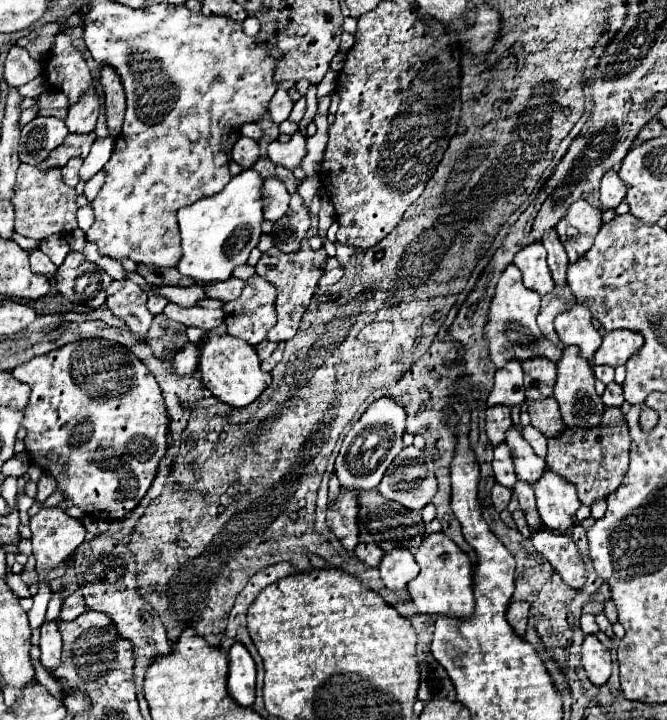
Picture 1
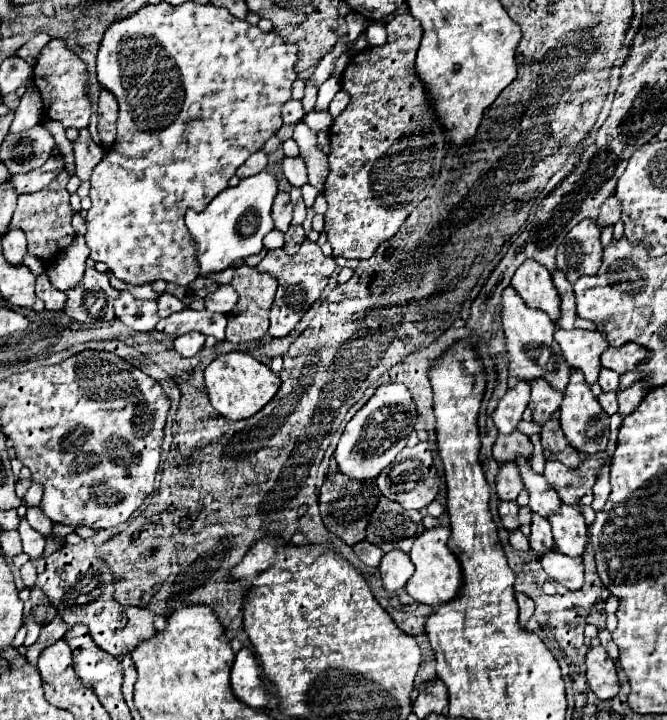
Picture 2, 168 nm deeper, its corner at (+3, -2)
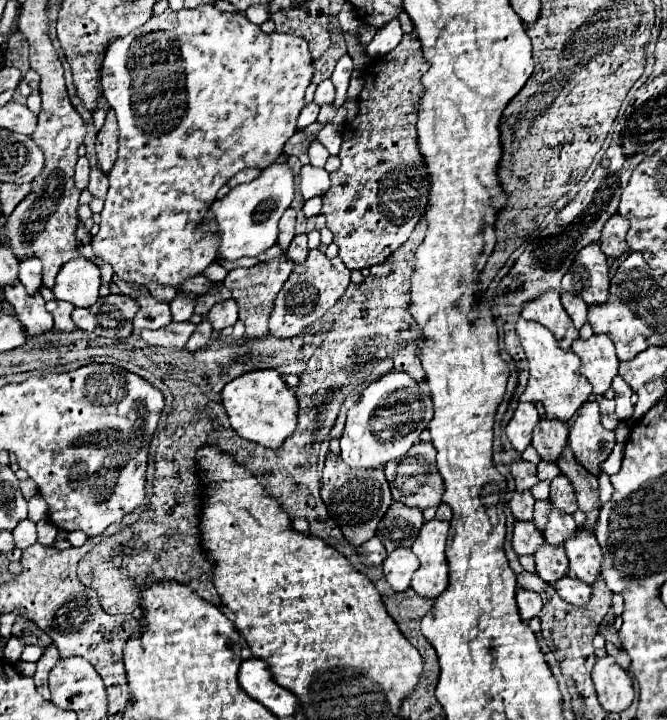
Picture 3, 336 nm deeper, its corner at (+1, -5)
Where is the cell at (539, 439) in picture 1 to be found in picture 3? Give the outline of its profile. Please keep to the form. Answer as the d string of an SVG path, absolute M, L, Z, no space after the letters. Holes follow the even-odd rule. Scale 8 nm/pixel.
M540 460L540 464L538 464L538 478L540 480L552 480L558 474L560 474L560 470L556 468L556 462L544 462L544 460Z

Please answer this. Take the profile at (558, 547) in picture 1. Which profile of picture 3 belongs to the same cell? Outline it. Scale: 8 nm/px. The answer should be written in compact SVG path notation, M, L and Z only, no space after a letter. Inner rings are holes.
M568 574L562 576L560 580L556 580L554 588L560 594L560 598L564 598L566 602L570 602L574 606L582 606L590 598L590 586L578 578L568 576Z

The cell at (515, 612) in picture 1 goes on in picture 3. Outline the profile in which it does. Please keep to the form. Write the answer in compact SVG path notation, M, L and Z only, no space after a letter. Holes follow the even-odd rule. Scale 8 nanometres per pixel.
M518 588L516 602L518 602L518 610L520 610L520 616L522 616L524 622L534 618L542 610L542 600L536 592L528 592L528 590Z

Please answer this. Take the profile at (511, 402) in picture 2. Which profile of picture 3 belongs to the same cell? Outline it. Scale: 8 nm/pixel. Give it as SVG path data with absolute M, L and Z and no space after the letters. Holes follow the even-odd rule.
M520 402L514 410L514 416L506 426L506 436L518 452L522 452L532 442L532 430L538 424L538 420L540 416L534 402Z

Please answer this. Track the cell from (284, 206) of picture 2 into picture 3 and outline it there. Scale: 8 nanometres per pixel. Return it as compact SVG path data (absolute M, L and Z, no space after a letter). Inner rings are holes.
M288 208L278 222L278 246L282 250L286 250L294 238L294 220L296 220L296 210Z

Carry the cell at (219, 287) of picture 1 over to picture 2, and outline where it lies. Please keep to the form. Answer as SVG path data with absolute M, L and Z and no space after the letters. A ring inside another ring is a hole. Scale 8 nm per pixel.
M220 285L218 291L208 293L208 295L204 297L204 301L206 301L206 309L208 309L208 311L228 315L228 313L232 311L232 307L236 305L238 295L234 293L232 285Z

